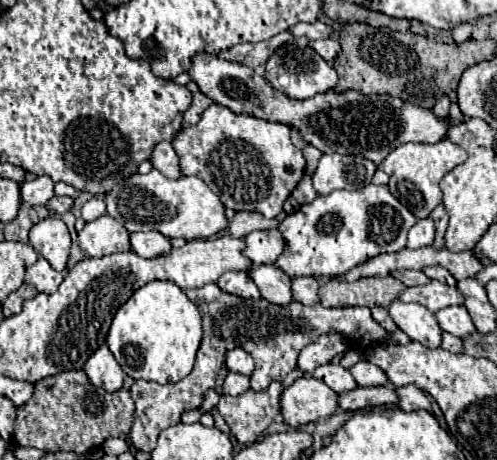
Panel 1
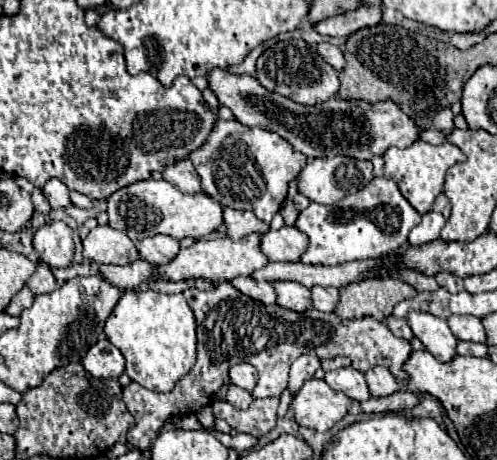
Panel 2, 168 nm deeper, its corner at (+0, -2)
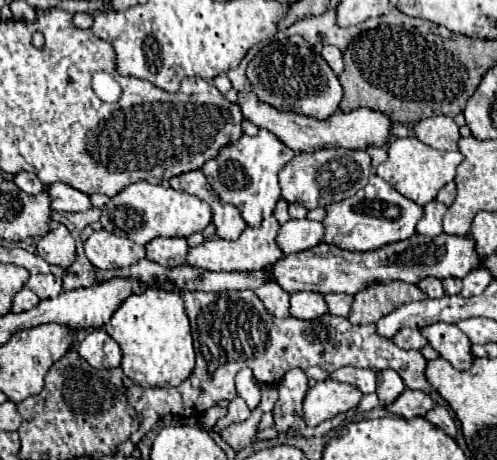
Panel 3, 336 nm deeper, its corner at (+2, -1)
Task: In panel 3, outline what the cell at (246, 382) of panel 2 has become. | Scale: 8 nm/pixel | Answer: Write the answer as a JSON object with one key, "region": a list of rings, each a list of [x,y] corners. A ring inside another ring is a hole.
{"region":[[[244,367],[236,375],[236,389],[238,389],[238,395],[246,401],[246,405],[250,409],[256,409],[256,405],[260,403],[260,385],[248,367]]]}

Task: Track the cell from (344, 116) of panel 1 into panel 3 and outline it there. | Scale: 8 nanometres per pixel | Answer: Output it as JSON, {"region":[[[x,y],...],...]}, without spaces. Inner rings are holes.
{"region":[[[240,93],[238,105],[242,115],[252,121],[254,125],[272,131],[282,143],[286,143],[292,151],[316,151],[326,147],[344,147],[344,149],[366,149],[372,145],[386,145],[390,139],[390,119],[384,113],[370,111],[370,109],[354,109],[350,113],[338,111],[326,121],[318,121],[312,117],[304,117],[290,111],[278,111],[262,101],[254,93]]]}

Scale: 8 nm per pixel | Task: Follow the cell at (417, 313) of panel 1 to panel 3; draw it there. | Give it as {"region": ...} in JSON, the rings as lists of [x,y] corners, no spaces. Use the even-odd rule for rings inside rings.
{"region":[[[434,323],[424,327],[422,335],[440,353],[440,357],[450,361],[456,369],[468,371],[472,367],[472,343],[456,325]]]}

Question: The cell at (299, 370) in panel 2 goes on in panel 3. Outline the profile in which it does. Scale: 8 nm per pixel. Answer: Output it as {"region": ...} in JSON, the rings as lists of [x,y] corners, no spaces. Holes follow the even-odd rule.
{"region":[[[290,369],[278,383],[280,397],[272,409],[274,425],[258,433],[258,439],[274,439],[276,435],[288,431],[302,417],[302,401],[308,391],[308,377],[300,369]]]}

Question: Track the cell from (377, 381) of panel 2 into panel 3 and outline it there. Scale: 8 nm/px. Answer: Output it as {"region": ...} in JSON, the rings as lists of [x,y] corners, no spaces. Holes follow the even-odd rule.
{"region":[[[386,369],[386,371],[378,373],[378,389],[376,389],[376,393],[378,393],[378,397],[380,397],[380,401],[384,405],[396,401],[396,397],[400,397],[400,393],[404,389],[406,389],[406,385],[404,385],[402,377],[396,371]]]}

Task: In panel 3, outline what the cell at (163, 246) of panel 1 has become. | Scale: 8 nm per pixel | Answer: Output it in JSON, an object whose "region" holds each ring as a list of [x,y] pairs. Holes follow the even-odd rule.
{"region":[[[184,237],[174,239],[154,239],[146,245],[146,257],[150,261],[156,261],[164,267],[178,267],[186,263],[188,255],[188,243]]]}

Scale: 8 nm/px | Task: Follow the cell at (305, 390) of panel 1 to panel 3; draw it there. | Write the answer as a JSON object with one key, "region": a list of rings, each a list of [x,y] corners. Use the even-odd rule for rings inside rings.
{"region":[[[326,379],[308,389],[304,397],[304,421],[306,425],[316,427],[326,419],[356,409],[360,399],[362,393],[354,385]]]}

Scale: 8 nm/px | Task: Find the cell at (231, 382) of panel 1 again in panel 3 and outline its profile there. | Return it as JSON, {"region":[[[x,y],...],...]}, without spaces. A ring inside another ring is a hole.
{"region":[[[236,397],[230,401],[230,407],[228,407],[228,413],[224,415],[224,419],[220,419],[218,423],[220,425],[230,425],[230,423],[242,423],[250,417],[250,409],[248,405],[244,403],[244,399]]]}

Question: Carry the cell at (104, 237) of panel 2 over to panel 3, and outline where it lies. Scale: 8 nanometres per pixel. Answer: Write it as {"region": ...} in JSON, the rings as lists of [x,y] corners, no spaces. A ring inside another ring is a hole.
{"region":[[[104,229],[94,231],[84,243],[86,257],[98,269],[120,269],[136,265],[146,257],[146,249],[142,245],[134,245],[126,237],[118,237]],[[138,249],[138,251],[136,251]]]}

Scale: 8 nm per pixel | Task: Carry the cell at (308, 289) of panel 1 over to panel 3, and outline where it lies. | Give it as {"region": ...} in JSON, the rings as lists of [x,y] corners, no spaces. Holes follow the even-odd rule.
{"region":[[[328,293],[324,295],[328,307],[330,307],[330,313],[332,315],[340,315],[340,317],[348,317],[350,313],[350,307],[352,307],[352,295],[344,295],[344,293]]]}

